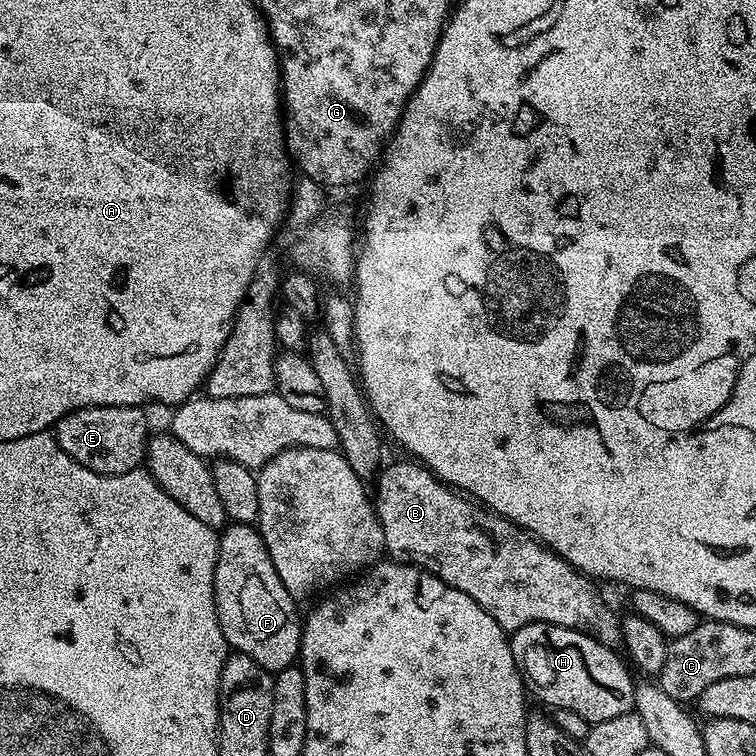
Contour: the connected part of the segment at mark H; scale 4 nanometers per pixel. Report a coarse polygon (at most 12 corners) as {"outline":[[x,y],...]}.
{"outline":[[587,631],[510,639],[527,691],[589,725],[633,711],[633,673]]}

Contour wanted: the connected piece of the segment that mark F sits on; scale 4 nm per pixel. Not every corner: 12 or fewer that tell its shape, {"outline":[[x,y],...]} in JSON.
{"outline":[[259,527],[219,533],[214,602],[229,649],[273,674],[302,616]]}

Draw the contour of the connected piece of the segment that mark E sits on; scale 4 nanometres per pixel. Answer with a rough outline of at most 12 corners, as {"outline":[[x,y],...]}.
{"outline":[[94,406],[54,426],[86,470],[117,476],[145,463],[140,406]]}

